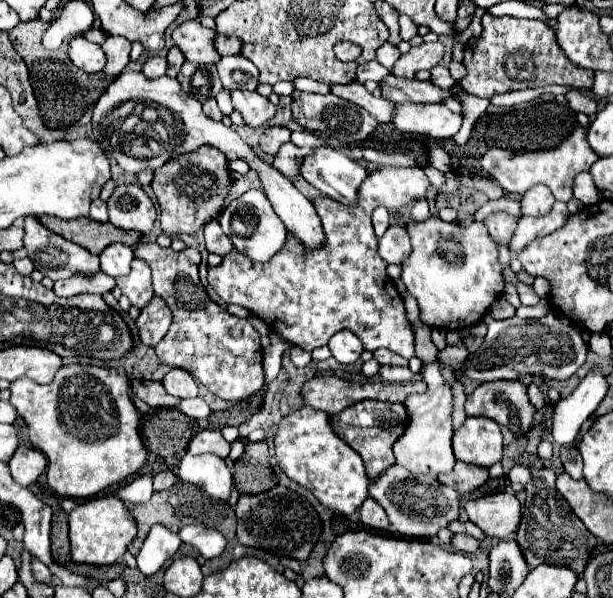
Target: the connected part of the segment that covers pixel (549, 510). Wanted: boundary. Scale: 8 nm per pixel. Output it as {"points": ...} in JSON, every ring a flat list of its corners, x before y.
{"points":[[529,465,529,471,531,471,531,483,525,485,527,501,517,529,517,543,521,547,527,565,529,567,537,567,541,563,567,565,569,569,575,569,575,573,583,573,597,545,597,539,589,533,583,521,573,513,563,495,557,491,555,471,537,469,533,465]]}

